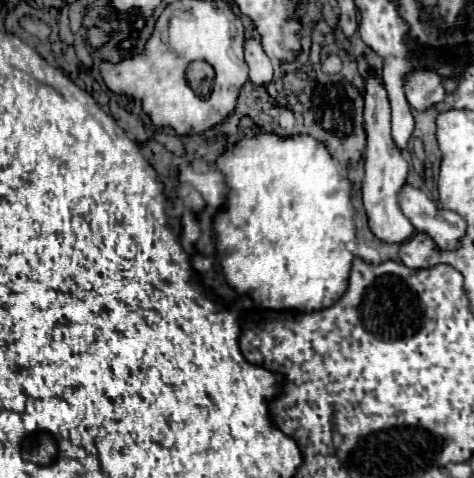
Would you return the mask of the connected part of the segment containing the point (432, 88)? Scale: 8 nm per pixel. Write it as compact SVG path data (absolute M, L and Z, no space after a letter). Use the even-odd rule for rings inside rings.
M412 72L406 78L406 98L410 106L418 112L424 112L438 102L450 102L450 98L444 94L442 80L434 72Z

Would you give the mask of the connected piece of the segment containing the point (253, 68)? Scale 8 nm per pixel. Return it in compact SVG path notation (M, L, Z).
M256 38L246 40L246 44L244 44L244 60L248 64L248 70L250 70L248 76L250 76L250 82L254 86L264 86L264 84L272 82L274 68L272 68L270 58L264 54L260 40L256 40Z

